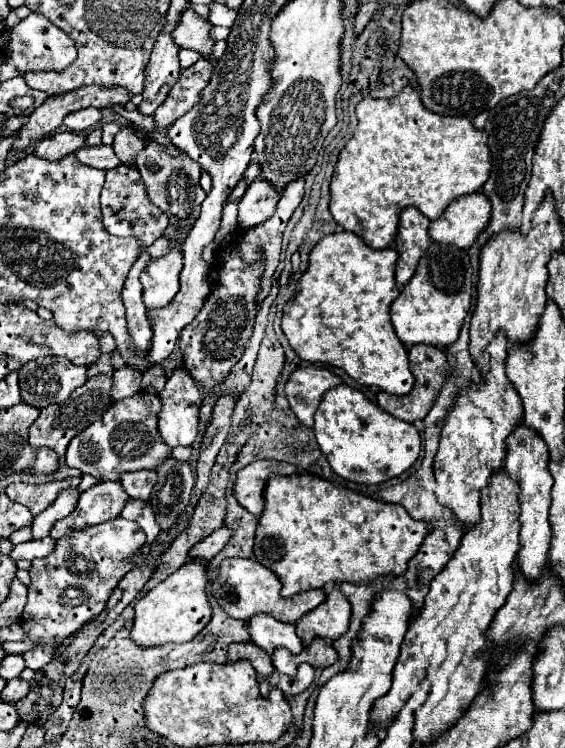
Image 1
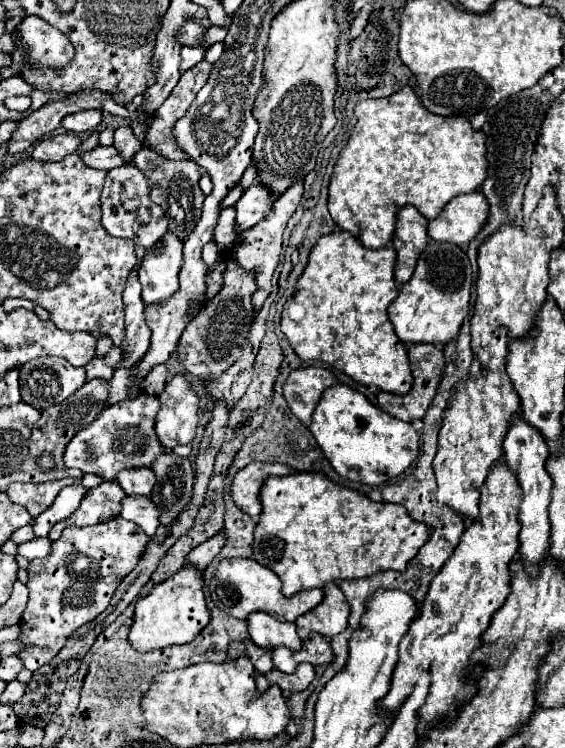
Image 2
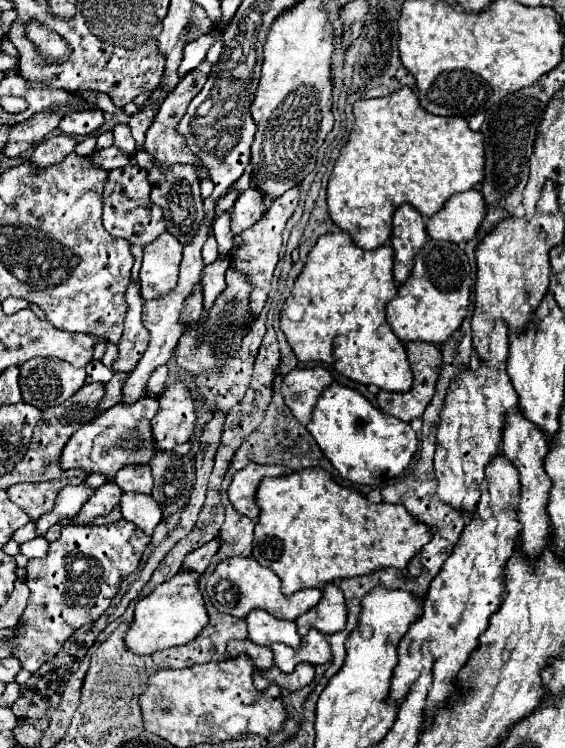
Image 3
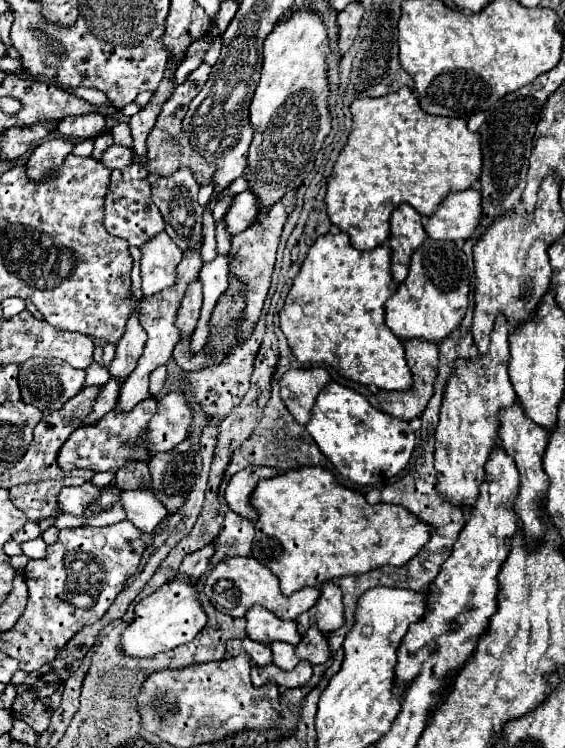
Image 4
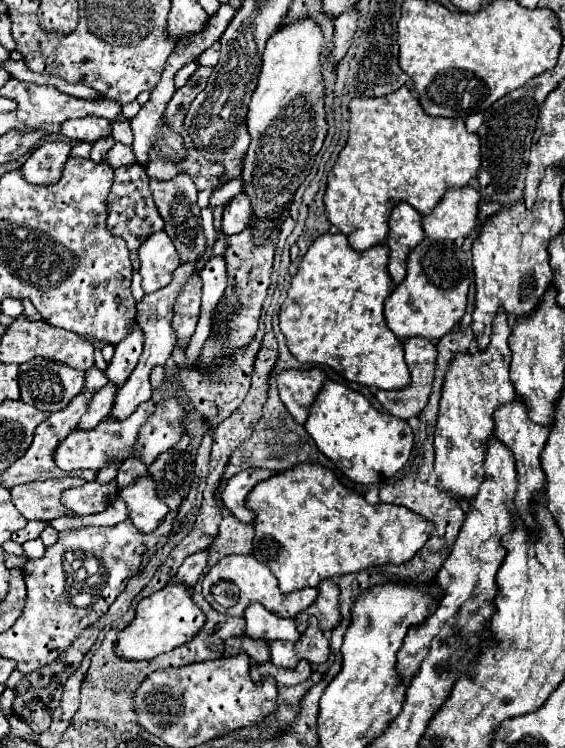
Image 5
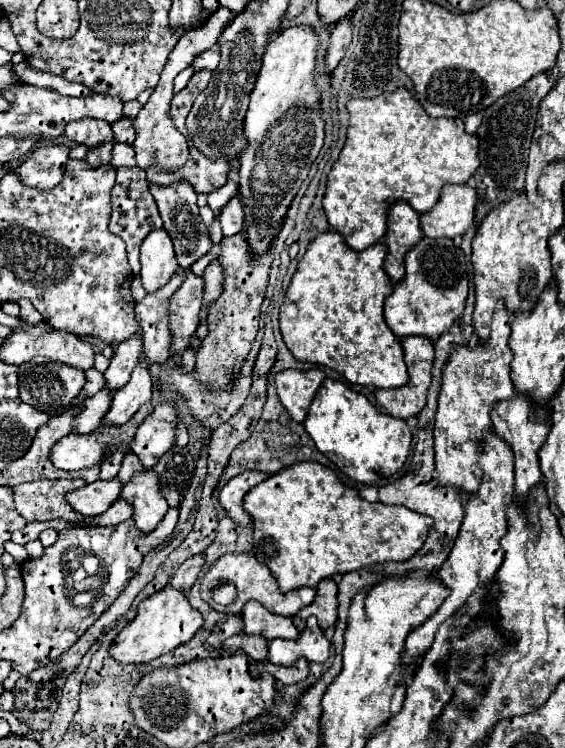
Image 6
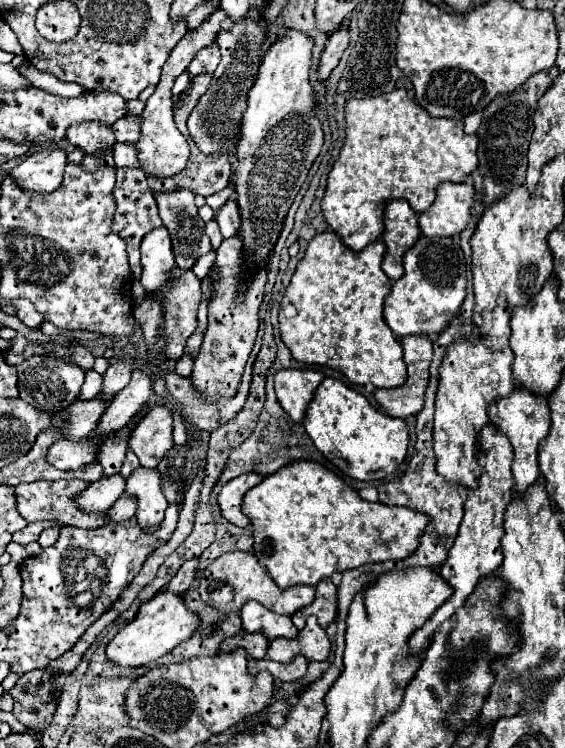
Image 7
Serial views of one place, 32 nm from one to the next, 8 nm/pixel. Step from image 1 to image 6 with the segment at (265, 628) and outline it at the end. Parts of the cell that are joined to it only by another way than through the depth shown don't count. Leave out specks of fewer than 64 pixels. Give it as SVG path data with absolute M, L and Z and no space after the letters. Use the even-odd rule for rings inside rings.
M248 602L242 612L244 632L250 636L264 636L268 642L276 638L298 640L298 630L292 618L268 612L260 602Z

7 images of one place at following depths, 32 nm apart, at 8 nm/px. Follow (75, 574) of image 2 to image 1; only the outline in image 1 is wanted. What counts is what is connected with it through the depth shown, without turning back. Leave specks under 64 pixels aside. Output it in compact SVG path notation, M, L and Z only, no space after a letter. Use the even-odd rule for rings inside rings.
M122 516L84 528L82 532L68 532L56 542L56 550L40 560L32 560L30 568L30 586L28 602L22 614L22 626L28 632L30 640L40 640L42 646L24 652L26 666L40 670L52 660L52 652L66 636L76 632L84 622L98 616L116 584L132 570L128 556L140 550L146 542L146 534L136 522L128 522Z

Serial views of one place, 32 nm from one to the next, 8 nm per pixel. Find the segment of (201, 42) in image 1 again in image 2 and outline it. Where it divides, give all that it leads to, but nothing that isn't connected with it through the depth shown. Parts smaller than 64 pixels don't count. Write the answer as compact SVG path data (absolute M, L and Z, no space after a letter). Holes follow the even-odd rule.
M188 16L184 20L184 24L182 24L182 28L178 30L176 40L182 46L202 46L202 40L206 38L206 32L208 32L208 28L202 26L202 22L198 22L196 18Z

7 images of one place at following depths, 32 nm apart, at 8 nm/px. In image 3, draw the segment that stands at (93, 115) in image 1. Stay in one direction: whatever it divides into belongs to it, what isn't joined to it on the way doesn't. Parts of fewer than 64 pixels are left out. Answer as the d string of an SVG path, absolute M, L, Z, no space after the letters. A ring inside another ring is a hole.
M84 110L84 112L72 112L64 116L60 122L60 130L72 136L78 136L78 134L86 136L96 132L102 124L104 124L104 118L100 110Z

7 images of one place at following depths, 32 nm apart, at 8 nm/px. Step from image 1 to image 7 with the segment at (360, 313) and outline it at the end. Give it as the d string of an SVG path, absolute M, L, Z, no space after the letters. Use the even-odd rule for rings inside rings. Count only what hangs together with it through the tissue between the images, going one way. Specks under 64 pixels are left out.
M322 232L310 240L304 258L296 266L290 286L284 292L278 314L282 342L290 348L298 362L334 368L354 384L374 384L378 388L396 388L404 384L406 364L402 360L402 348L382 318L382 304L392 286L388 280L386 288L386 274L382 270L384 252L386 246L382 240L376 240L364 250L354 252L340 242L336 232Z

